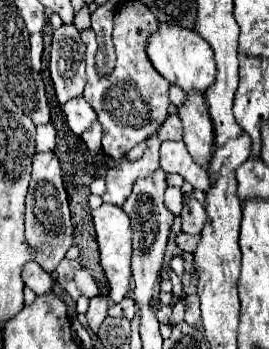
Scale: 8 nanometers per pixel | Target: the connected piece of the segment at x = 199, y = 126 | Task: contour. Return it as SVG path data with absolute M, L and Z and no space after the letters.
M187 92L187 98L177 106L177 114L183 122L183 142L199 166L207 166L213 148L213 124L207 116L207 104L203 94Z

